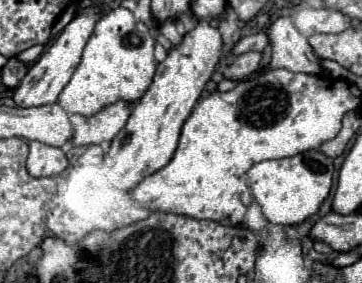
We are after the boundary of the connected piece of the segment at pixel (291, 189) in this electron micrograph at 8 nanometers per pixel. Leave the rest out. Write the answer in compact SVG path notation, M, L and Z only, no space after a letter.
M305 151L295 157L261 161L247 173L247 183L253 197L263 209L263 215L275 225L299 225L319 211L323 201L329 197L333 185L333 159L321 151Z

